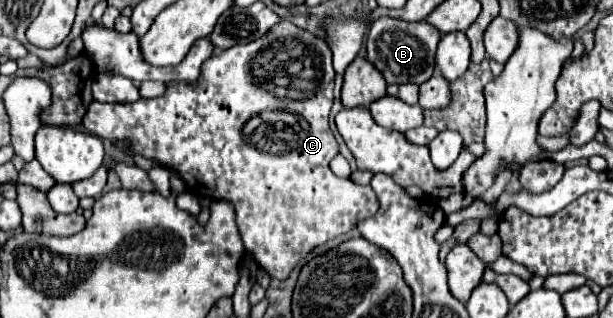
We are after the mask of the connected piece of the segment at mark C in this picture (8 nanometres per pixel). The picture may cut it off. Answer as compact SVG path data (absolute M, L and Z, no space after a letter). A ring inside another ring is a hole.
M281 21L275 27L271 27L271 31L267 31L265 35L261 35L259 39L255 39L251 43L235 45L231 49L213 53L213 57L203 63L203 71L201 71L197 81L193 81L193 83L167 83L167 91L161 97L139 99L135 103L93 101L87 107L87 113L83 117L83 127L89 133L93 133L101 139L127 143L127 147L131 147L133 155L143 155L145 159L151 159L151 161L155 161L157 165L161 165L169 171L173 169L185 181L185 187L191 195L207 197L207 199L213 199L213 201L217 201L217 199L231 201L235 205L237 227L239 227L239 235L243 239L245 249L253 253L257 263L273 279L287 279L287 275L295 269L295 265L301 259L305 259L315 247L321 247L327 241L351 231L359 221L375 215L375 211L379 209L379 199L369 185L363 187L363 185L355 185L351 179L339 179L337 175L333 175L333 171L329 167L331 159L339 153L339 145L337 145L331 129L329 129L329 111L331 111L331 105L333 105L333 79L335 79L335 71L331 67L331 49L327 47L327 43L323 39L311 35L309 31L299 29L291 21ZM289 95L309 95L309 97L299 101L299 99L291 99Z

